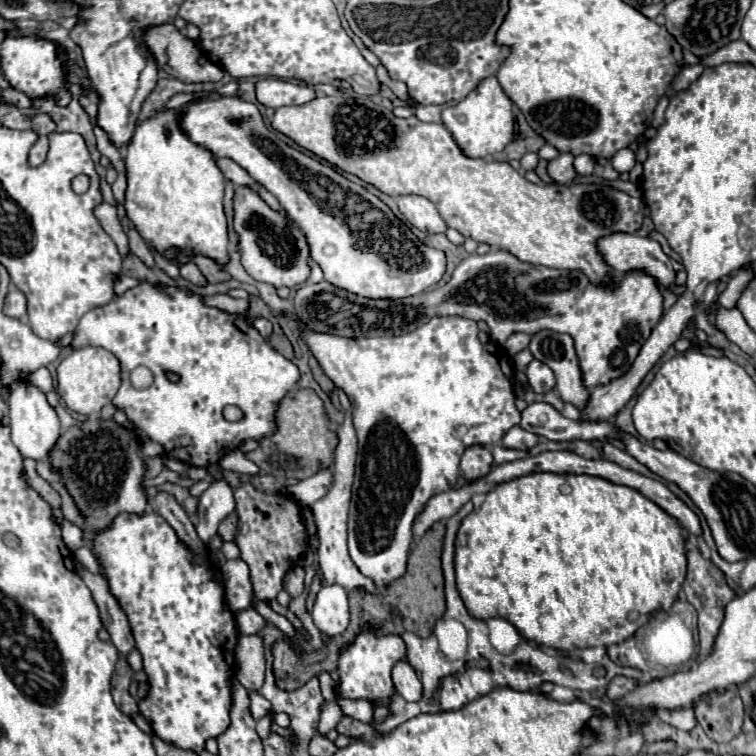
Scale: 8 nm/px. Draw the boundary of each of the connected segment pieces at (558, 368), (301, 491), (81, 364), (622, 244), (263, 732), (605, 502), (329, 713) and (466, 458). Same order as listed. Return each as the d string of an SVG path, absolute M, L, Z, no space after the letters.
M542 330L532 336L530 352L536 360L548 364L556 376L556 390L560 398L578 410L584 410L590 400L590 390L584 386L582 370L568 334Z
M322 470L322 474L314 474L306 480L300 480L294 486L288 486L288 498L294 494L294 502L300 506L312 506L318 498L322 498L328 492L328 486L332 484L332 472Z
M80 348L72 350L66 358L62 358L58 370L56 370L56 380L58 380L58 396L64 400L64 404L78 412L78 414L98 414L106 404L112 402L120 388L120 364L118 358L104 350L104 348Z
M614 232L610 236L600 238L596 242L596 248L604 258L604 262L618 274L638 268L654 276L658 284L670 286L676 294L684 292L684 288L674 286L676 274L672 270L670 258L664 254L664 250L656 240L642 238L636 234L626 234L626 232Z
M272 712L266 714L264 718L260 718L260 720L256 722L256 732L258 732L258 736L260 736L262 740L272 732Z
M538 472L514 478L510 482L502 482L486 494L484 504L480 510L470 512L456 534L454 542L454 570L456 570L456 588L466 604L466 610L478 620L488 618L504 618L518 628L518 632L536 644L556 648L556 650L572 650L572 648L588 648L588 646L610 646L620 644L630 638L640 624L648 620L648 614L654 610L670 610L676 594L686 578L686 552L684 552L684 536L682 526L670 518L660 506L654 506L648 498L638 494L638 490L630 490L628 486L618 486L606 482L598 476L588 474L552 474L552 472Z
M326 701L321 708L319 733L326 737L329 731L336 728L343 716L344 713L336 701Z
M474 444L470 446L464 456L462 456L462 472L466 476L466 480L470 478L482 478L482 474L486 474L486 470L490 470L492 466L492 452L486 446Z

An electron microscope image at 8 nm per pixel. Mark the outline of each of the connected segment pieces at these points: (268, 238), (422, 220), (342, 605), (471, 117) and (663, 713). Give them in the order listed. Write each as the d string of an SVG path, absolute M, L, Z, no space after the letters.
M238 186L234 192L234 232L238 234L238 252L242 266L254 280L280 286L300 286L310 276L310 246L304 232L284 210L272 210L256 190L250 186Z
M408 194L408 196L398 196L396 202L398 202L398 208L404 214L404 218L410 224L414 224L418 230L422 230L426 234L446 232L446 222L442 220L436 206L428 198Z
M324 584L316 594L312 620L320 632L328 636L342 634L350 624L350 608L346 590L338 584Z
M496 76L482 80L462 102L446 108L442 112L442 122L468 158L486 158L490 154L502 152L504 146L514 140L512 102L500 88Z
M678 708L678 710L658 710L656 712L660 720L664 720L666 724L680 728L680 730L692 730L698 722L694 716L692 708Z

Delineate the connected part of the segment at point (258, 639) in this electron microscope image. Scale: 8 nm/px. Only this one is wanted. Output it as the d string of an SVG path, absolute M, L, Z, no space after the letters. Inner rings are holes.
M260 634L240 636L236 646L236 680L246 690L260 690L264 684L266 658L264 658L264 638Z

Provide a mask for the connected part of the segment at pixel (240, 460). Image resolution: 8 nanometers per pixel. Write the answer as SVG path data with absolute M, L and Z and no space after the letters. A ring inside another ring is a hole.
M234 450L234 454L226 454L226 458L222 458L220 466L224 470L236 470L240 474L258 474L260 470L256 468L254 462L250 462L240 450Z

